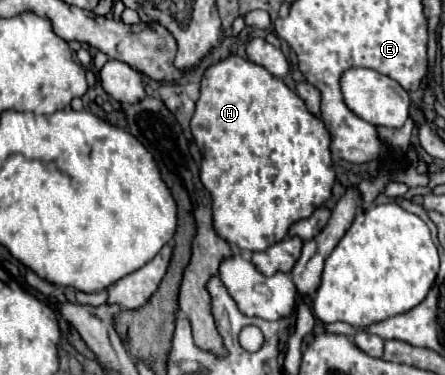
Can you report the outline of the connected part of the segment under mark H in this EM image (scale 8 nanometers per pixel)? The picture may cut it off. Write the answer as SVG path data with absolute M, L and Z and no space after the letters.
M229 54L205 70L191 132L203 151L201 182L213 198L215 232L241 250L257 252L283 240L293 222L309 218L331 198L335 170L323 118L311 114L301 96L287 88L283 80L247 58Z

